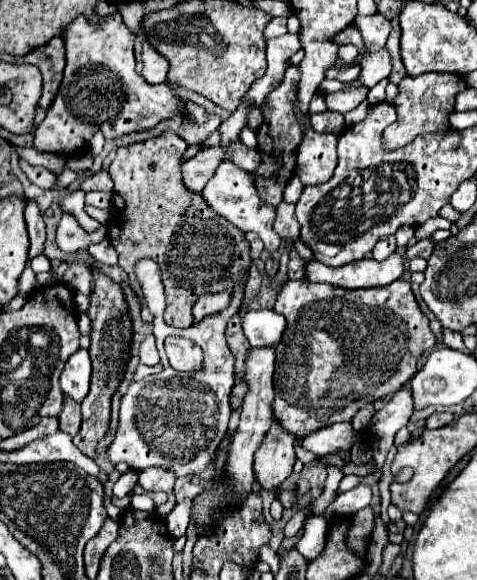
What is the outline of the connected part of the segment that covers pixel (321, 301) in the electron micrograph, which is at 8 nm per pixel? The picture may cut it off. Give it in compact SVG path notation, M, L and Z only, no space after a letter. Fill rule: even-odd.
M297 279L297 281L287 281L275 301L273 311L281 313L287 319L287 329L285 329L285 337L281 337L279 345L275 347L275 375L273 375L273 387L275 387L275 399L273 399L273 417L275 421L281 423L281 427L285 427L287 431L291 431L295 435L295 439L305 437L307 433L313 433L317 429L323 429L325 425L333 425L335 421L351 421L353 415L365 407L371 401L377 401L381 397L387 397L391 393L397 393L417 371L417 359L423 355L423 351L427 351L429 347L433 347L437 343L435 335L429 329L429 319L423 315L423 311L419 309L415 295L411 291L411 285L403 279L393 281L391 285L385 287L373 287L373 289L343 289L343 287L333 287L333 285L325 285L325 283L311 283L307 279Z

